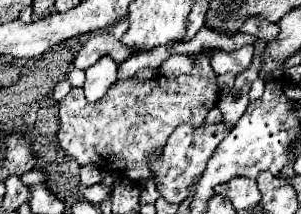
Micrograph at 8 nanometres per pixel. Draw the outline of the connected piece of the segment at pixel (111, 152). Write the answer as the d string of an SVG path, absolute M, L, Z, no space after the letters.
M203 55L195 59L193 71L187 75L157 75L145 83L135 79L117 81L99 103L87 103L83 89L75 87L59 101L59 145L65 153L73 155L79 165L93 163L101 169L109 167L111 175L145 183L151 179L151 175L147 175L147 155L159 151L179 123L205 123L207 113L219 101L215 79L217 75Z

